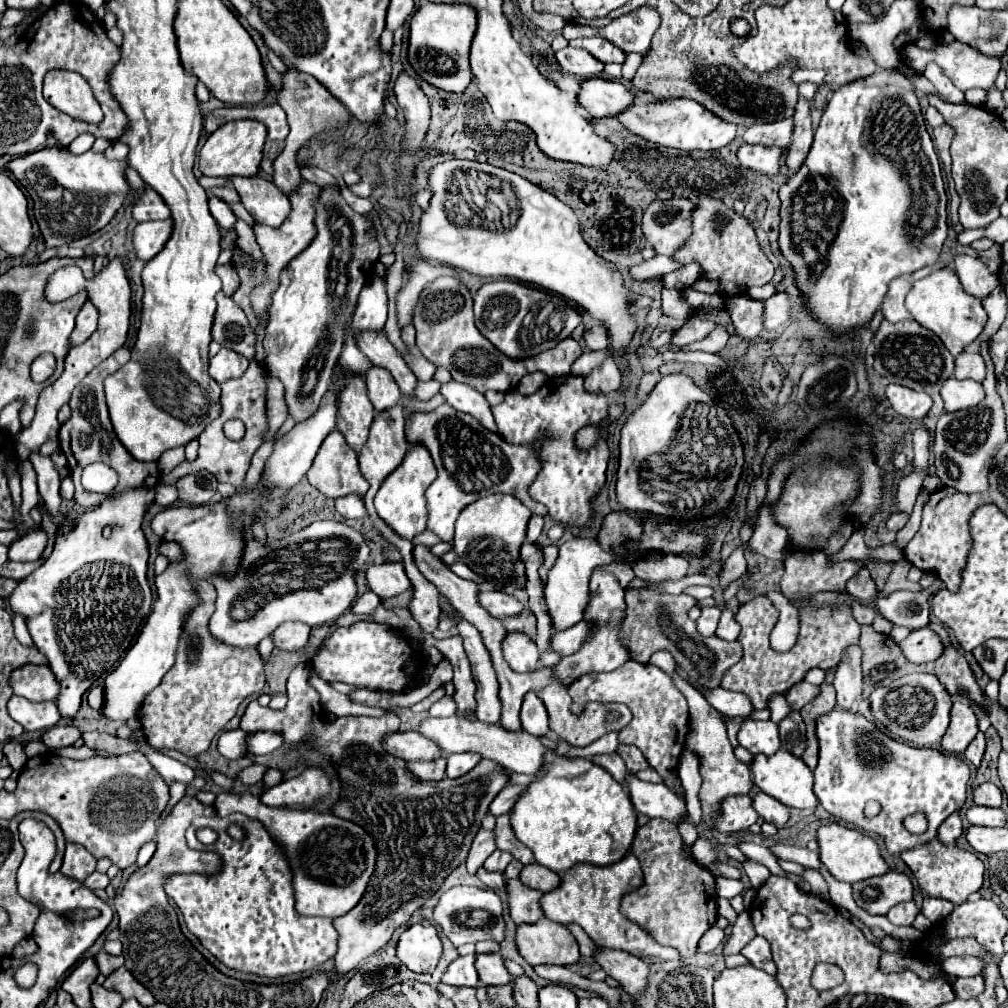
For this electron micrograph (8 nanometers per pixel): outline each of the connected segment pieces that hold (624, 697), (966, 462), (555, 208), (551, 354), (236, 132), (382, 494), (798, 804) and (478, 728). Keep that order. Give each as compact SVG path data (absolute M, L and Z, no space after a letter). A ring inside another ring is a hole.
M631 660L609 673L585 675L569 687L569 695L573 697L571 709L575 713L579 713L587 701L625 703L633 713L633 721L619 731L619 741L639 747L649 765L665 779L665 783L683 793L681 783L673 779L673 771L679 763L679 755L689 731L689 709L685 697L679 693L679 689L675 689L671 679L659 667L649 663L639 665Z
M991 373L991 377L983 381L983 385L987 389L987 395L979 405L953 413L943 413L939 417L931 445L931 463L937 477L943 481L943 485L955 487L963 493L979 493L987 489L991 459L995 455L995 449L999 449L1003 445L1003 439L1007 439L1003 405L995 391L995 375Z
M454 159L439 163L431 169L429 181L433 189L433 199L431 199L431 207L421 217L421 231L417 239L417 251L425 259L437 259L481 277L511 277L523 283L531 283L535 287L553 291L565 299L571 299L579 309L587 311L591 317L595 317L607 327L611 349L615 357L621 361L621 371L629 371L629 367L623 363L623 357L625 357L625 349L629 347L637 331L637 321L631 313L633 293L623 285L623 277L619 269L613 263L599 257L585 243L579 231L579 219L569 205L565 205L555 195L547 193L545 189L533 185L531 181L515 173L477 161ZM455 163L457 163L457 169L461 164L465 170L479 170L501 181L511 183L511 189L519 199L519 219L511 229L505 229L499 233L499 231L489 231L483 227L471 227L471 225L461 227L449 219L449 211L445 203L449 199L447 188L453 179Z
M437 277L433 283L429 283L421 291L419 301L415 305L413 325L417 331L417 347L423 353L423 357L435 363L437 367L449 369L455 381L471 385L479 393L485 393L489 389L505 393L517 387L521 377L525 377L527 373L535 373L535 371L543 371L547 377L569 375L573 361L583 353L581 345L569 337L561 341L557 347L553 347L551 351L543 351L523 361L507 359L499 355L499 351L495 351L495 347L487 343L487 339L483 339L483 335L475 327L473 297L469 289L455 277Z
M229 121L215 129L199 151L199 169L209 177L253 177L259 171L259 163L263 159L263 143L265 143L265 125L261 121Z
M413 443L409 447L409 451L405 453L401 465L383 479L383 483L375 495L375 509L377 509L379 517L401 537L413 539L415 535L425 531L428 513L425 491L435 481L435 477L437 477L437 471L435 471L431 453L427 451L425 445Z
M779 749L775 755L755 755L751 761L753 783L767 795L775 797L787 807L795 809L815 809L817 797L813 793L813 773L803 763L803 759L791 755L789 751Z
M457 715L447 717L447 719L427 717L417 727L417 733L431 739L433 743L437 743L443 753L475 751L475 753L481 753L487 759L497 761L499 765L503 765L505 769L515 771L515 773L535 775L539 771L541 763L543 763L545 747L539 743L537 737L529 735L527 731L505 731L499 723L489 725L489 723L483 723L483 721L467 721L467 719L457 717Z

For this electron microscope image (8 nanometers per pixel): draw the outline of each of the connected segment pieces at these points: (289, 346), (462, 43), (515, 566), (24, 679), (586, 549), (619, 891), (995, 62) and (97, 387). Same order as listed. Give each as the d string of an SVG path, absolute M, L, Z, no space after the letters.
M323 189L321 203L317 203L317 231L315 243L303 251L303 255L297 255L289 265L287 271L281 275L281 285L275 291L273 305L269 311L269 325L267 325L267 337L263 341L263 347L267 351L267 367L269 373L275 375L285 385L285 405L287 415L293 417L297 423L313 417L321 405L323 395L329 391L331 385L331 373L333 367L341 355L343 345L343 325L347 319L351 319L357 295L367 281L367 273L371 273L373 265L379 259L379 243L367 239L365 231L373 223L369 217L355 213L341 193L333 189Z
M425 3L411 17L407 59L415 73L421 75L421 79L425 79L429 85L449 93L463 93L473 79L467 63L473 33L475 33L475 11L471 7Z
M495 493L467 505L455 523L455 553L469 565L485 583L503 593L513 593L525 585L525 567L519 559L519 547L525 541L527 521L531 511L513 495Z
M21 665L11 673L9 685L15 695L21 695L29 701L49 701L59 693L59 683L51 675L47 665Z
M571 539L565 541L559 547L559 559L555 563L555 567L551 569L547 587L545 587L545 603L549 609L549 617L553 623L553 631L563 631L567 627L573 627L575 623L579 623L585 615L585 609L589 605L589 577L593 573L593 567L601 565L601 563L611 563L611 555L607 555L597 543L595 539Z
M629 851L621 861L597 867L597 865L585 865L575 863L571 869L567 869L561 875L561 885L541 897L541 909L547 919L555 923L577 923L583 927L583 931L601 947L621 949L627 951L639 959L643 957L659 957L663 961L679 961L679 953L671 947L663 947L655 943L641 927L627 921L619 913L619 901L621 895L635 891L643 883L643 871L639 865L639 859Z
M953 41L953 43L937 43L935 47L931 49L921 49L917 47L917 43L907 43L903 49L901 49L901 59L905 65L913 67L915 71L923 73L925 67L929 63L937 63L943 73L955 83L955 87L959 87L963 93L973 89L973 87L981 87L981 89L991 89L995 85L995 79L997 79L997 73L1001 71L1001 61L999 57L991 57L991 55L985 55L981 51L977 51L975 47L967 45L967 43L961 43L961 41Z
M121 347L117 349L113 355L109 355L107 361L103 361L99 367L95 367L73 391L71 395L71 419L61 425L61 431L59 431L59 447L63 451L63 455L67 457L67 465L71 469L71 479L75 483L75 495L79 495L81 487L79 487L79 475L81 475L81 469L89 463L95 463L95 461L101 461L101 463L107 463L117 475L119 475L119 489L127 489L127 487L155 487L161 479L161 473L157 469L157 463L151 461L151 463L143 463L143 461L137 461L123 445L121 441L117 439L115 431L113 431L113 425L111 425L111 419L109 419L109 411L107 411L107 403L105 403L105 393L103 393L103 379L111 373L115 373L121 365L125 365L129 361L129 349Z

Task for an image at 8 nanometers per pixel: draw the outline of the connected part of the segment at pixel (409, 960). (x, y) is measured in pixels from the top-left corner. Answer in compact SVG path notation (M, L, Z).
M411 925L397 943L399 961L415 973L431 973L441 957L441 941L433 925Z

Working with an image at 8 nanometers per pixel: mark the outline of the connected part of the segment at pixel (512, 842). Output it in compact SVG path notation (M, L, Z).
M509 813L497 818L494 828L496 835L496 847L502 851L507 851L519 859L523 865L527 863L533 863L533 855L527 847L523 847L523 843L519 843L519 840L515 837L510 824Z

